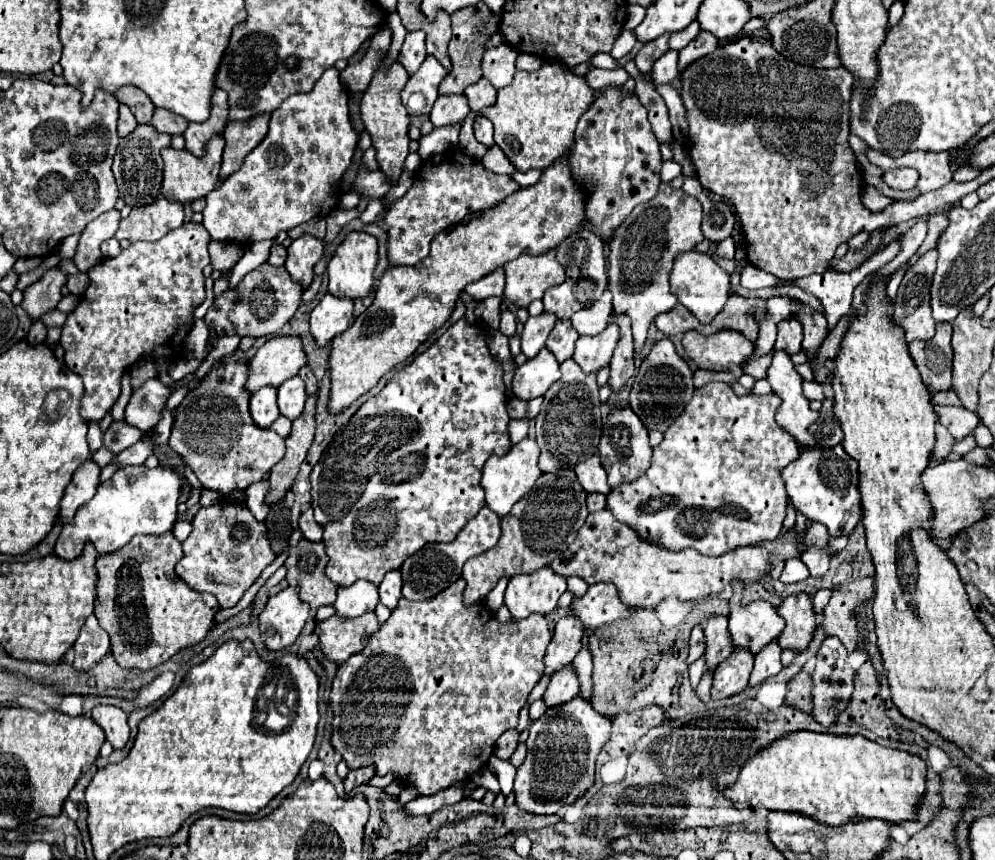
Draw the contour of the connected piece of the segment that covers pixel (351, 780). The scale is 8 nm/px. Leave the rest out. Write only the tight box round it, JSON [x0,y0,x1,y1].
[344,765,374,793]

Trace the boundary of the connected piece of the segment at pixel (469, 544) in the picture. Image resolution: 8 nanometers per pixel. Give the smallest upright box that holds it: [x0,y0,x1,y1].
[400,507,500,601]

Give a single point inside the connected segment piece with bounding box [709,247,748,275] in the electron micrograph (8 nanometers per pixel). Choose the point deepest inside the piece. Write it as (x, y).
(731, 266)

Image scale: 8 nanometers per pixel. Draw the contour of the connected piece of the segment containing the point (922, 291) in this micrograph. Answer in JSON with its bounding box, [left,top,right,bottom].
[894,249,936,341]

